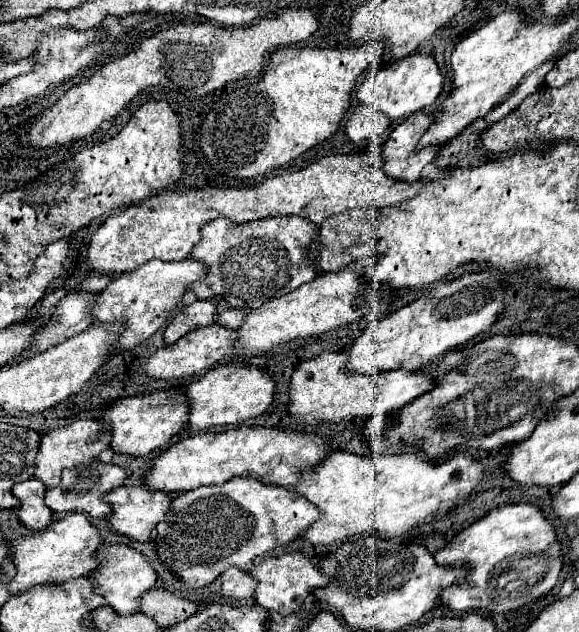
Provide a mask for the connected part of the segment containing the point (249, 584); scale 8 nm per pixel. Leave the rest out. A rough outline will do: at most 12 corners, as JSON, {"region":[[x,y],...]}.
{"region":[[241,569],[221,575],[221,595],[251,599],[255,579]]}

